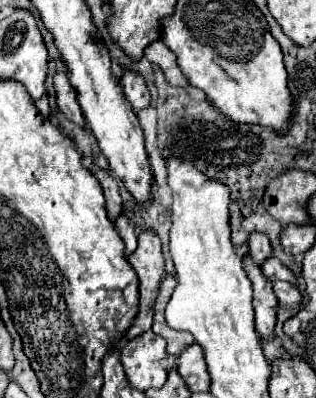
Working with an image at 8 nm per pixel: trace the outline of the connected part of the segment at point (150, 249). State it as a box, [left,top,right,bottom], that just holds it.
[121,232,165,342]

